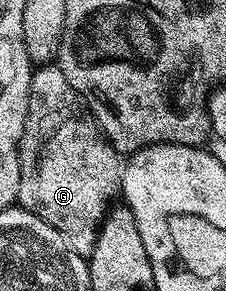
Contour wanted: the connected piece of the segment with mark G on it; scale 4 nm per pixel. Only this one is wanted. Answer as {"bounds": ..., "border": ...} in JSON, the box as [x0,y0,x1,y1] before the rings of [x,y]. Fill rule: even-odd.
{"bounds":[17,63,123,258],"border":[[[47,63],[31,72],[28,115],[26,116],[26,126],[22,132],[22,141],[18,144],[18,162],[20,163],[20,191],[18,192],[17,204],[29,212],[35,213],[40,219],[44,219],[44,223],[56,227],[56,231],[60,231],[60,235],[64,235],[64,239],[72,247],[72,251],[76,251],[81,257],[89,258],[98,238],[98,229],[103,225],[108,210],[111,208],[110,197],[117,198],[119,196],[122,187],[123,162],[120,160],[119,153],[110,146],[110,140],[106,138],[106,134],[98,126],[93,113],[87,109],[86,102],[78,96],[78,92],[72,87],[72,83],[68,83],[68,79],[64,79],[64,71],[60,71],[57,64]]]}

